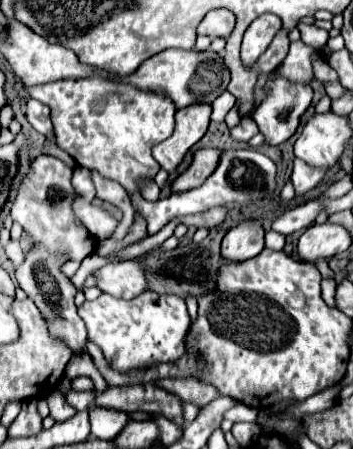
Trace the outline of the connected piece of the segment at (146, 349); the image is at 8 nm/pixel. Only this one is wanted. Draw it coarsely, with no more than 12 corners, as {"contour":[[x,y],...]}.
{"contour":[[100,295],[78,315],[116,371],[184,355],[180,295]]}

